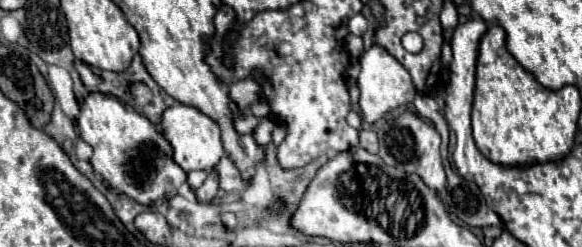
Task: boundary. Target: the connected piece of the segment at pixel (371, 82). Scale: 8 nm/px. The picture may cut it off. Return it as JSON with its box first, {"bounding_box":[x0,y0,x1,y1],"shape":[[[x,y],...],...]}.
{"bounding_box":[357,45,415,123],"shape":[[[373,45],[369,51],[365,51],[361,55],[361,73],[357,79],[361,97],[359,97],[359,109],[361,109],[361,117],[367,123],[375,123],[377,119],[381,119],[387,111],[397,109],[401,105],[413,103],[415,99],[415,89],[413,89],[413,81],[409,71],[395,59],[391,57],[385,49],[381,49],[379,45]]]}

